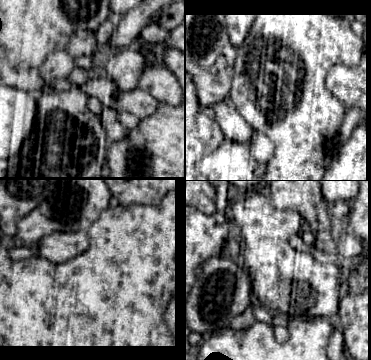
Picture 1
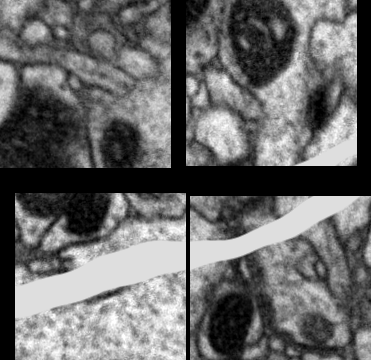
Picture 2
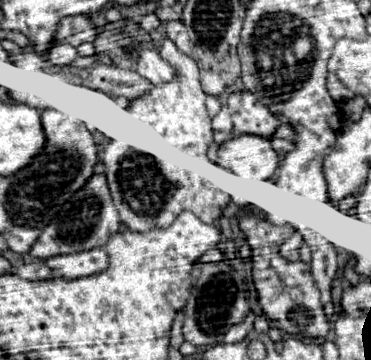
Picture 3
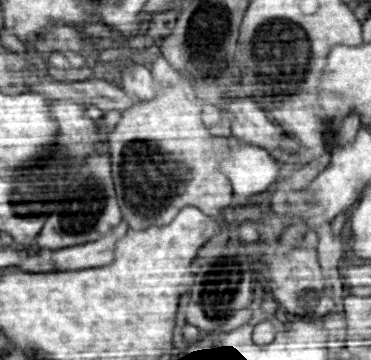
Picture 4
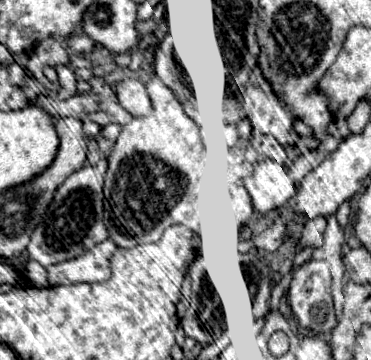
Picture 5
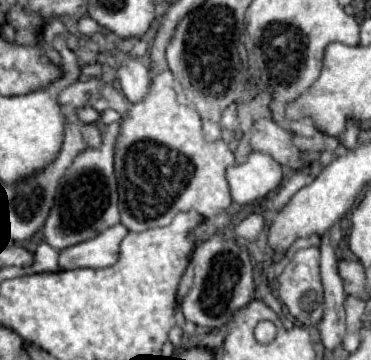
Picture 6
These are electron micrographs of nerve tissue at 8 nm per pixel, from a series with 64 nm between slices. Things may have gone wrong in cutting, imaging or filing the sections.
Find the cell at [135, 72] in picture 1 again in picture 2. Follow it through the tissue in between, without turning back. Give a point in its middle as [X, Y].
[102, 42]

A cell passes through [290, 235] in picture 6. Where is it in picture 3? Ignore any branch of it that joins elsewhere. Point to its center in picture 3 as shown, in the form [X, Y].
[360, 145]

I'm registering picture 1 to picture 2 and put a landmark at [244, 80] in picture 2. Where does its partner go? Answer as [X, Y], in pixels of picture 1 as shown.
[258, 122]

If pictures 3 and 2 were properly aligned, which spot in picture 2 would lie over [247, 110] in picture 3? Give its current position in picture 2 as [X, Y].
[225, 87]

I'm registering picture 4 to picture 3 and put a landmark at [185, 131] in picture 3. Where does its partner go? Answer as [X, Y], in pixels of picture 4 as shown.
[182, 138]

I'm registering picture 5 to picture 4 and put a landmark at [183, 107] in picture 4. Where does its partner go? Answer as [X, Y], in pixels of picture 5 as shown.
[182, 121]

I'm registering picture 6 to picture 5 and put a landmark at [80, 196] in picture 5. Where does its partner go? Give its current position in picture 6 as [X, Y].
[92, 180]

